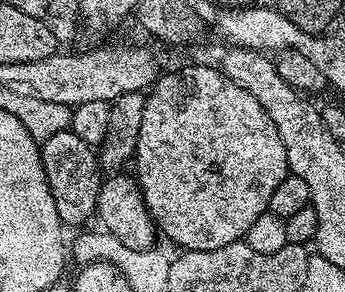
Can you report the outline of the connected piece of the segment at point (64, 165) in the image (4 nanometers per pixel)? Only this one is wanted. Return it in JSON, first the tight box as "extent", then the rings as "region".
{"extent":[39,130,105,226],"region":[[[68,130],[53,134],[44,141],[39,153],[45,178],[49,182],[49,190],[53,194],[53,206],[57,206],[59,219],[67,226],[83,224],[89,218],[91,220],[96,215],[99,188],[105,179],[96,149],[92,145],[81,142],[77,134]]]}

